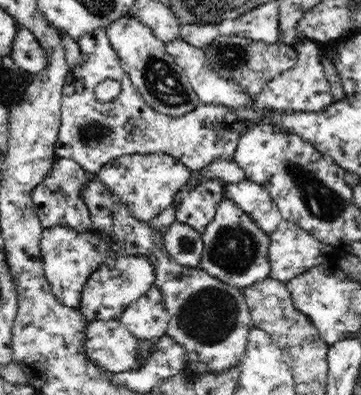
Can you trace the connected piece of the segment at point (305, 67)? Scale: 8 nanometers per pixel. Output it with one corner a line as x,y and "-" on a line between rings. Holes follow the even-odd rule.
93,29
77,42
82,50
84,64
66,74
61,92
56,157
72,159
86,169
86,173
98,173
113,159
132,153
167,153
192,171
204,171
214,158
235,160
239,136
248,127
268,123
272,130
284,135
290,134
290,129
283,128
270,119
272,114
324,111
334,103
332,90
324,75
320,48
316,41
310,39
294,43
296,64
270,80
260,94
252,96
248,106
227,108
223,104
200,103
192,112
177,117
156,112
143,99
112,48
111,41
106,38
106,30
-
103,80
117,80
121,84
120,96
111,101
96,100
95,88

